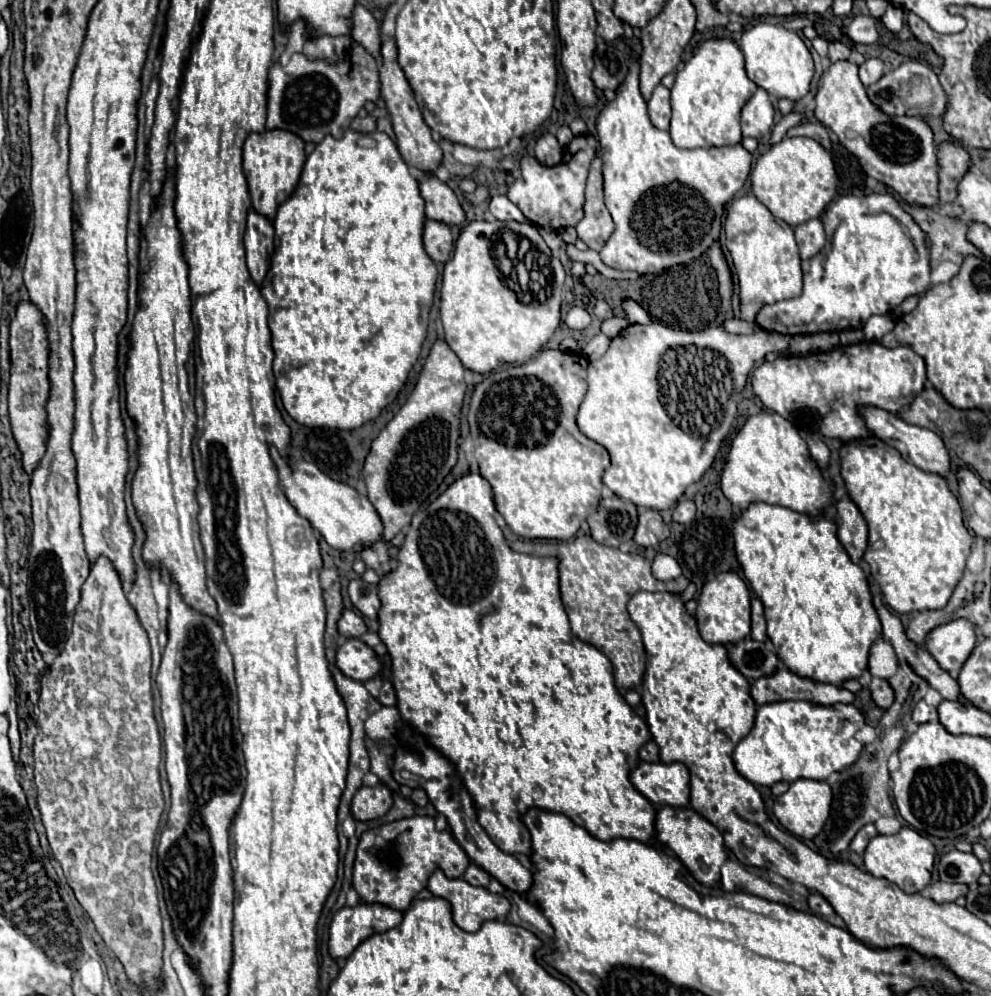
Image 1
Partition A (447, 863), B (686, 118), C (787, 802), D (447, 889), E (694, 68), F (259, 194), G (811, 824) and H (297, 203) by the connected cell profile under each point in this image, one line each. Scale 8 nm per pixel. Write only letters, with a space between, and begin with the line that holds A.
A
B E
C G
D
F
H

